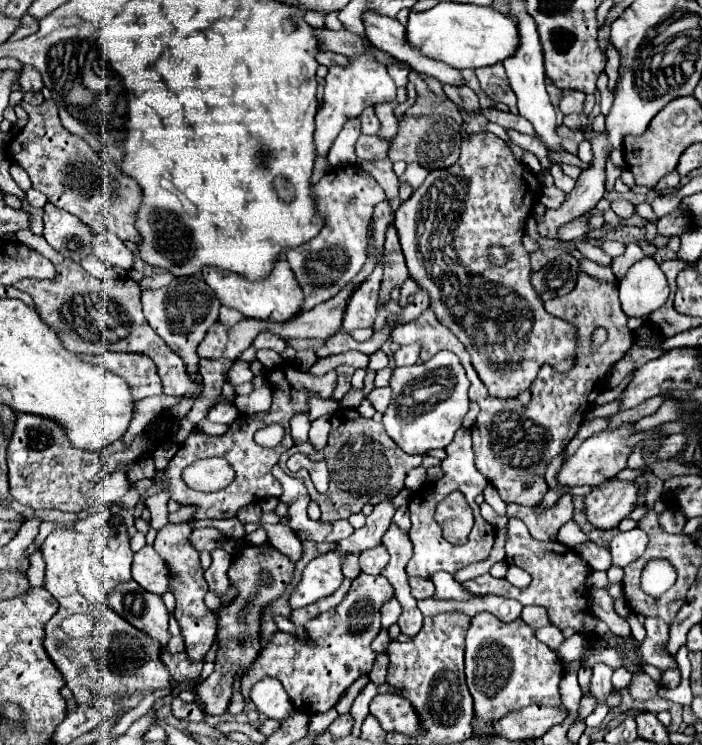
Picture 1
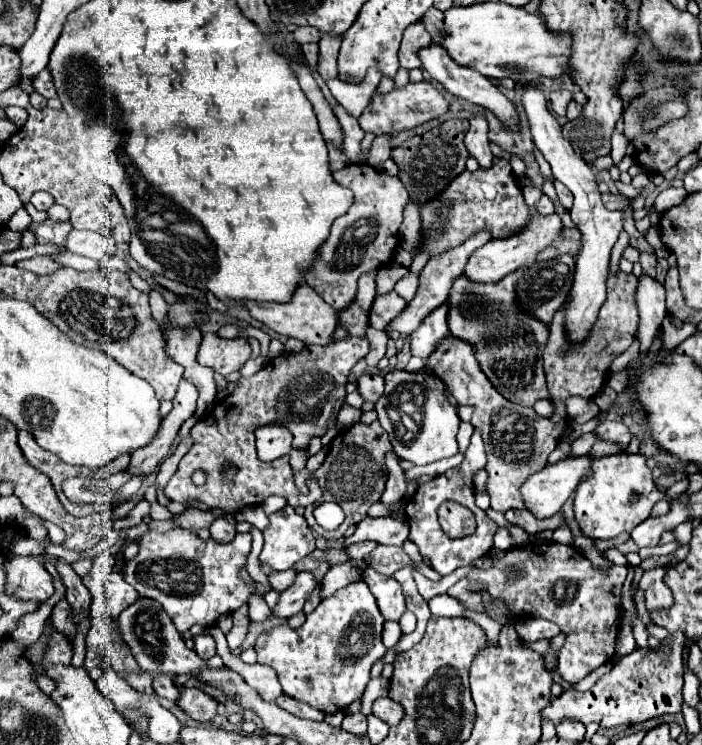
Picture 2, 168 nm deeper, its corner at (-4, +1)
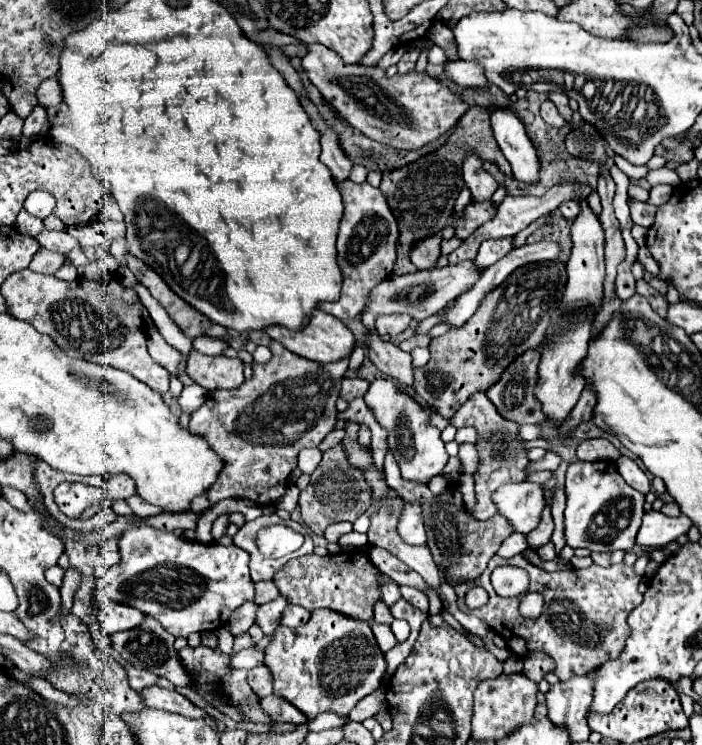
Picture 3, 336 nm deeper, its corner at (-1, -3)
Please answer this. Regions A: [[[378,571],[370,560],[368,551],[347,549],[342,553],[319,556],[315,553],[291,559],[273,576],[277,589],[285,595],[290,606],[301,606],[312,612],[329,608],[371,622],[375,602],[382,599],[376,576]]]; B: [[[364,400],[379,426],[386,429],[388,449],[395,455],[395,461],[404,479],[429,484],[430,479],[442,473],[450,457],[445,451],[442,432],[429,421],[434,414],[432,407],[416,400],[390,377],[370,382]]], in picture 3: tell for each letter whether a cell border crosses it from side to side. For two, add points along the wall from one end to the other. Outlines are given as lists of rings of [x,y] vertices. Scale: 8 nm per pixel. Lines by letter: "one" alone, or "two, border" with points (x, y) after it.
A: one
B: one

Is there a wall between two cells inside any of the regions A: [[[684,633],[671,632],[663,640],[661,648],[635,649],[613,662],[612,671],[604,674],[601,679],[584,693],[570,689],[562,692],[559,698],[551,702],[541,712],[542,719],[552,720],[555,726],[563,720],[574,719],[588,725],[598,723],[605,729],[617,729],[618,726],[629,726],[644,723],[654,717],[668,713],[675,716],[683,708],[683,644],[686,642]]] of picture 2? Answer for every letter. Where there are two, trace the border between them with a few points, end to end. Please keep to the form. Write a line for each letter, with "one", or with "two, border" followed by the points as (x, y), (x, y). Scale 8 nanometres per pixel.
A: one

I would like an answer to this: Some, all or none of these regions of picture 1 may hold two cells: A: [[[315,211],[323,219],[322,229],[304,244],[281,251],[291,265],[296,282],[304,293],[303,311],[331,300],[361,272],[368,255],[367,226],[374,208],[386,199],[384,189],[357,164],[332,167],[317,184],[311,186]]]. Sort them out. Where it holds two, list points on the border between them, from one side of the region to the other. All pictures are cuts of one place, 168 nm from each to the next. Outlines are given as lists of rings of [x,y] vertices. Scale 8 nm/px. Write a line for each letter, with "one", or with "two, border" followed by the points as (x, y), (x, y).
A: one

